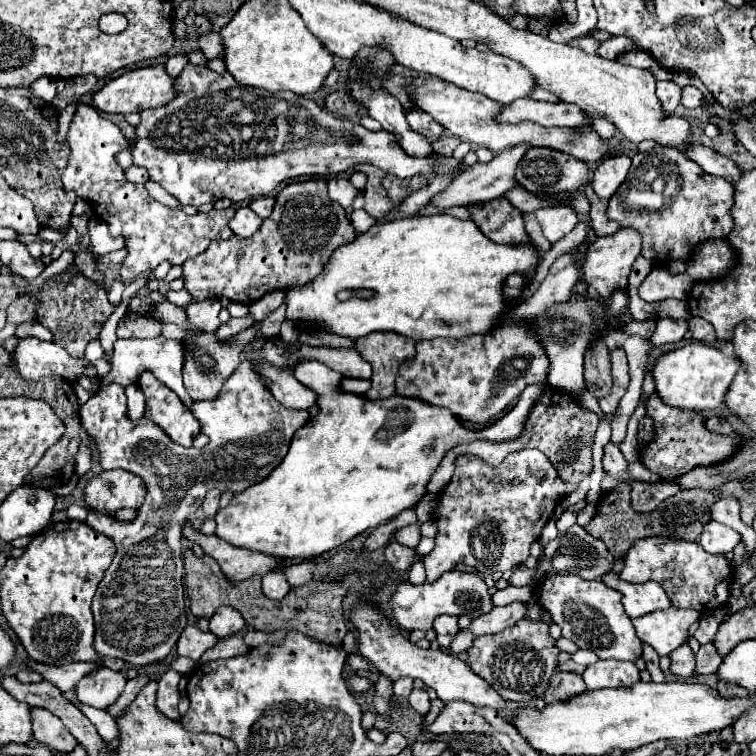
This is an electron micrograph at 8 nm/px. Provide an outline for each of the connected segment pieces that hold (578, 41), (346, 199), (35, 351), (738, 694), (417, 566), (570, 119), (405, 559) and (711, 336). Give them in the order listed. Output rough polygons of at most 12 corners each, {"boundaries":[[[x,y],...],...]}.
{"boundaries":[[[581,36],[569,42],[585,52],[597,52],[601,42],[593,36]],[[329,178],[329,196],[349,208],[359,190],[349,178]],[[21,340],[11,354],[25,380],[61,376],[89,368],[55,342]],[[719,682],[723,698],[745,698],[749,692],[735,684]],[[417,560],[409,570],[411,584],[425,582],[425,568]],[[517,100],[497,114],[501,124],[535,122],[577,128],[587,114],[575,104]],[[399,542],[385,548],[387,566],[407,572],[415,560],[415,550]],[[689,318],[693,340],[715,344],[713,326],[701,318]]]}

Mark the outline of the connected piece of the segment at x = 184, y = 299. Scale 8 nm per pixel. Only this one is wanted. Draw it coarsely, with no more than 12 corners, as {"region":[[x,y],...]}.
{"region":[[185,289],[170,290],[166,293],[169,302],[177,306],[187,306],[191,296]]}

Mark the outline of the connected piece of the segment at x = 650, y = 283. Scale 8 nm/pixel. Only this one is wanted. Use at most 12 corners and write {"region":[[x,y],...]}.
{"region":[[653,268],[639,286],[645,302],[685,300],[693,286],[689,274],[671,276]]}

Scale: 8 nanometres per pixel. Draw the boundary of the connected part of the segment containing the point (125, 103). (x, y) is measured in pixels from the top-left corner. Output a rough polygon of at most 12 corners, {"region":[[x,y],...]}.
{"region":[[137,68],[109,80],[93,106],[129,114],[173,100],[165,68]]}

